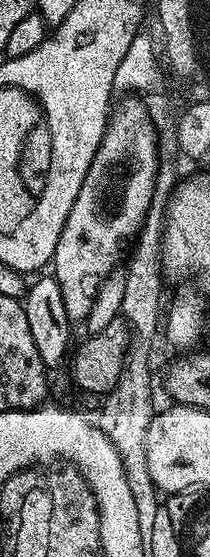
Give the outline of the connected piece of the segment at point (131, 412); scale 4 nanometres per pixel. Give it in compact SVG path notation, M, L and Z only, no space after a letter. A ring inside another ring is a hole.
M164 161L155 177L155 195L151 207L147 210L143 226L139 229L133 244L135 252L123 274L125 300L121 300L121 317L133 328L130 354L116 386L102 399L103 411L100 412L99 418L97 417L97 425L103 429L105 436L109 436L113 448L117 448L121 456L121 464L129 480L129 490L133 492L133 504L137 504L137 516L144 532L150 531L153 516L157 516L161 509L161 494L155 489L153 476L149 476L149 455L145 452L149 424L157 413L157 405L155 406L154 400L151 399L151 362L147 357L151 354L151 333L158 322L160 325L161 307L164 305L163 228L167 224L167 204L175 192L176 185L174 164Z

